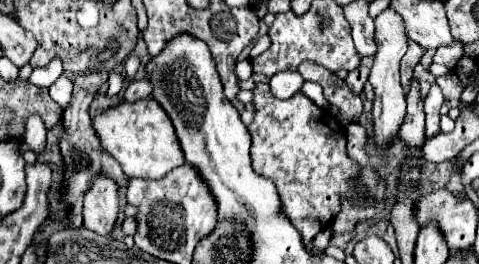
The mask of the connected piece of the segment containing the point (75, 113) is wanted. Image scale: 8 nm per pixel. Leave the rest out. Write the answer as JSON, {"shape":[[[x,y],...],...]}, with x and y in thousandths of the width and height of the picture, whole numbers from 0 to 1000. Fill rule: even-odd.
{"shape":[[[209,265],[209,273],[180,273],[180,280],[167,280],[154,295],[154,341],[150,341],[150,371],[146,371],[146,394],[138,402],[134,417],[134,515],[125,530],[125,568],[129,568],[129,591],[134,591],[134,614],[138,614],[138,727],[134,727],[134,765],[142,765],[154,795],[154,818],[150,818],[150,848],[159,864],[171,856],[171,750],[175,750],[175,727],[184,720],[184,705],[192,697],[192,674],[200,667],[200,652],[217,652],[225,659],[238,689],[246,689],[246,705],[267,705],[267,674],[255,659],[251,629],[242,606],[230,598],[230,583],[221,583],[213,568],[213,545],[209,545],[209,523],[200,515],[200,492],[192,477],[192,447],[184,432],[184,409],[188,409],[188,386],[196,379],[200,348],[209,341],[209,326],[225,303],[225,273],[221,265]]]}

